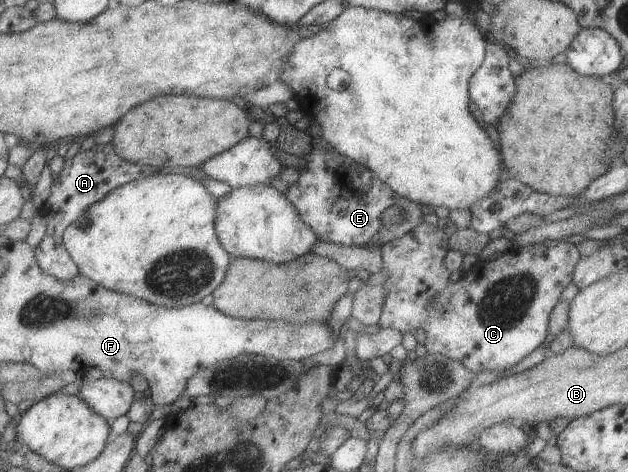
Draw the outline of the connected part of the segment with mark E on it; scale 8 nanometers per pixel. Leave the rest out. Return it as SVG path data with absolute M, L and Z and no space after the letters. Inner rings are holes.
M329 144L323 149L314 147L303 160L300 181L289 185L285 194L320 240L345 246L368 247L372 243L383 246L390 240L403 238L424 223L421 204L398 195L366 165L338 153ZM396 206L405 214L406 220L400 225L384 228L384 211Z

